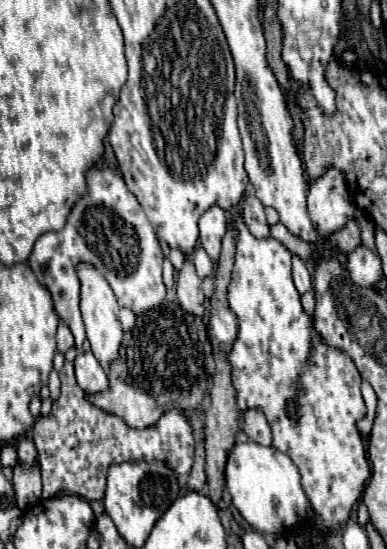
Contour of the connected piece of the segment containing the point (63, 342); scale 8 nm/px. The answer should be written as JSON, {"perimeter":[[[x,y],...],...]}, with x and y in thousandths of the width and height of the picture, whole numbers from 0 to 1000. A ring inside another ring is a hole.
{"perimeter":[[[155,588],[150,592],[150,607],[145,607],[145,621],[150,621],[150,639],[155,643],[171,643],[181,632],[191,632],[191,614],[176,599],[171,588]]]}

